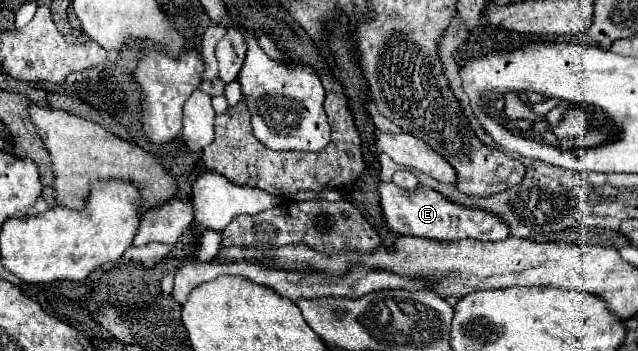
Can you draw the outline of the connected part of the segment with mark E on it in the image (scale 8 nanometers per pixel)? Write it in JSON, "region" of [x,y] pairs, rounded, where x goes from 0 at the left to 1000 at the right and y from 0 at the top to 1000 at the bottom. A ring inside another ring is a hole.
{"region":[[[611,516],[611,521],[596,521],[592,550],[596,550],[599,618],[608,652],[618,664],[646,670],[646,675],[674,675],[687,687],[715,687],[727,675],[781,687],[799,675],[793,630],[787,630],[787,618],[777,618],[777,607],[755,607],[755,595],[730,595],[727,584],[712,584],[712,573],[699,573],[693,550],[674,533],[658,527],[646,544],[633,544]]]}

